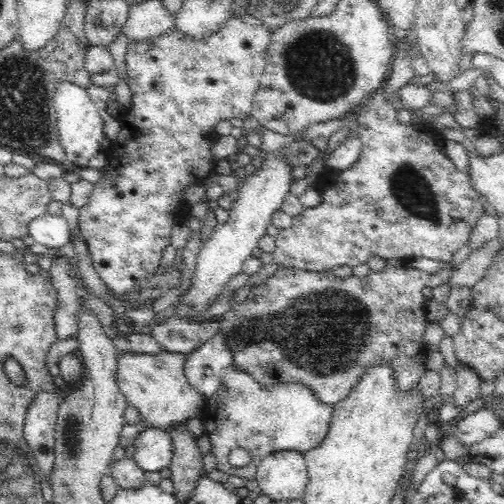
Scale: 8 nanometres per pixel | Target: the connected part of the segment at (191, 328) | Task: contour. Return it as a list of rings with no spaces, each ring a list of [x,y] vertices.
[[[189,315],[165,318],[162,322],[154,323],[148,335],[163,348],[171,353],[191,353],[200,348],[206,340],[210,340],[218,328],[220,320],[207,322],[192,321]]]

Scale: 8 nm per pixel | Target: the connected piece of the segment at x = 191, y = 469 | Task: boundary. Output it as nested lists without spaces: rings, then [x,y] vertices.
[[[184,418],[174,427],[166,429],[173,443],[173,458],[170,464],[170,472],[174,487],[175,496],[182,501],[190,495],[190,492],[197,486],[198,480],[206,476],[204,470],[203,456],[198,449],[198,436],[190,431],[189,418]]]

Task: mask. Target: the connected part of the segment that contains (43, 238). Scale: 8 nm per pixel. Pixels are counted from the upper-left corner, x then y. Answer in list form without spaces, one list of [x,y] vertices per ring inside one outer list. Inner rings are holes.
[[[48,212],[30,221],[28,233],[29,242],[40,244],[48,250],[59,249],[69,242],[71,237],[69,226],[62,214],[54,216]]]

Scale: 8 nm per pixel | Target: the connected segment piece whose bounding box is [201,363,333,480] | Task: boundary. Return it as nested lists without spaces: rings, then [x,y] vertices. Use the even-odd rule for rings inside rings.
[[[233,363],[224,370],[220,380],[220,386],[211,399],[206,400],[205,412],[201,418],[207,421],[210,427],[206,435],[212,443],[212,452],[217,459],[217,470],[227,476],[233,475],[242,479],[254,480],[257,467],[266,457],[274,453],[290,453],[304,455],[306,452],[317,448],[327,436],[332,416],[332,405],[321,401],[314,392],[310,391],[307,384],[291,380],[274,380],[274,382],[258,382],[249,371],[242,370]],[[236,447],[247,449],[252,457],[252,462],[241,469],[231,467],[227,462],[230,451]]]

